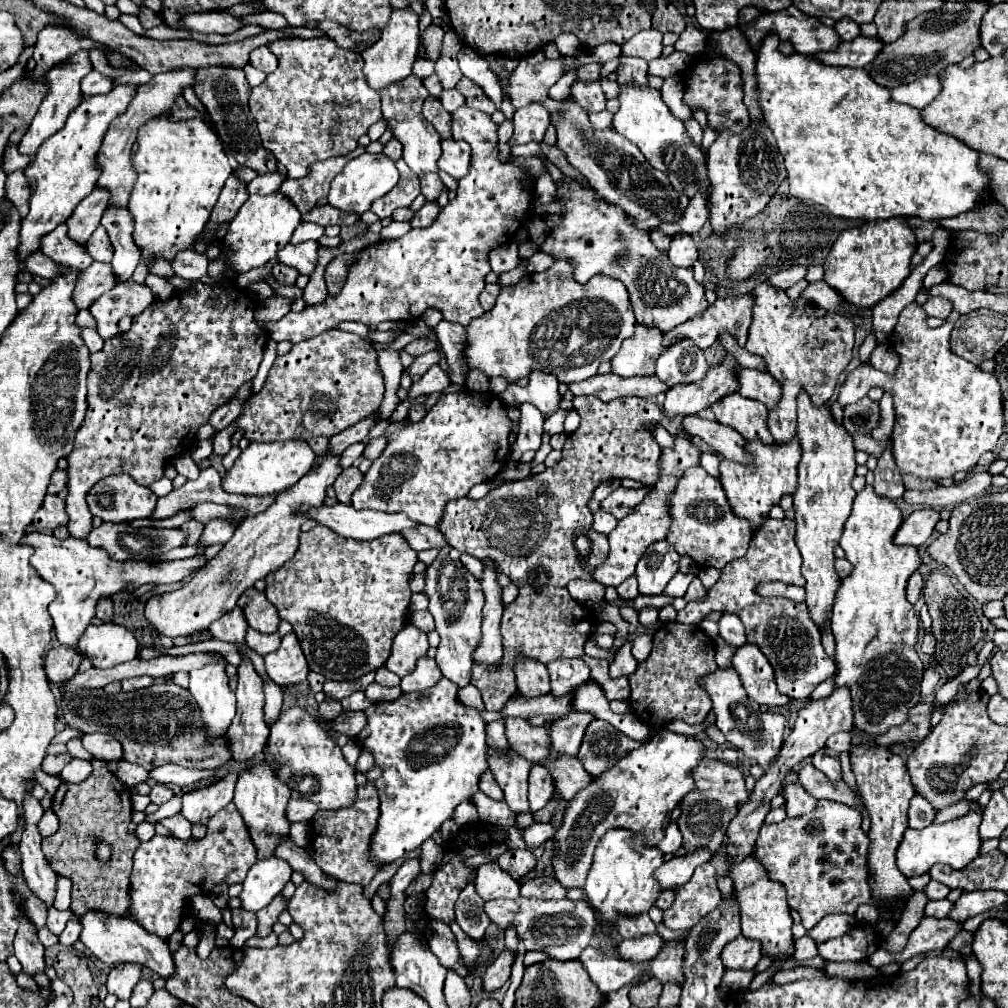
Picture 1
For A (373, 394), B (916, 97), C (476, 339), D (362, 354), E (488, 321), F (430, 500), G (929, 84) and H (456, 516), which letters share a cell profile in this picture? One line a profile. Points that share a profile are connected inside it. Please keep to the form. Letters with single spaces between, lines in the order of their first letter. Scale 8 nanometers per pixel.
A D
B G
C E
F
H

